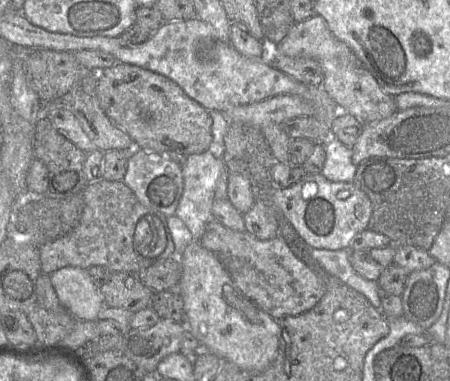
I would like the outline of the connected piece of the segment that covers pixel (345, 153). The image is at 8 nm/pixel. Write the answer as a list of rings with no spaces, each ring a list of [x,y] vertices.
[[[334,136],[328,139],[326,142],[315,142],[315,143],[323,143],[325,153],[326,153],[326,159],[324,162],[324,166],[320,173],[329,181],[331,182],[353,182],[355,173],[356,173],[356,167],[352,162],[351,159],[351,148],[345,146],[343,143],[341,143],[338,139],[336,139]]]

